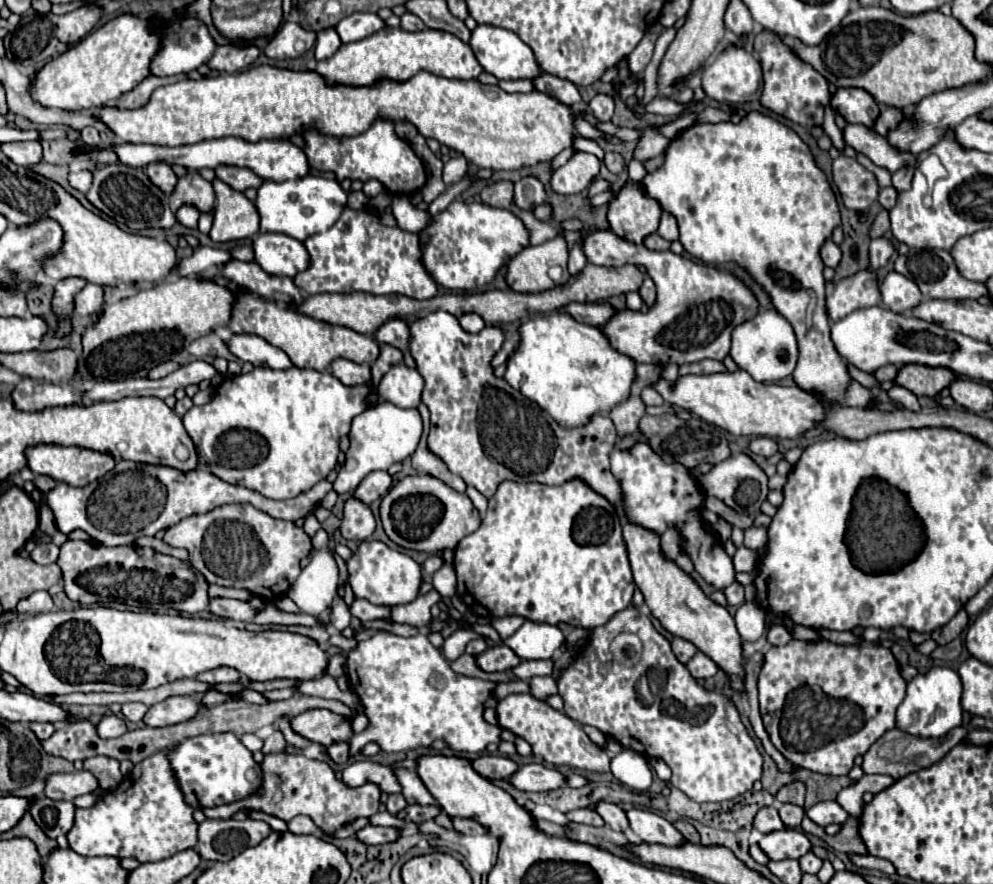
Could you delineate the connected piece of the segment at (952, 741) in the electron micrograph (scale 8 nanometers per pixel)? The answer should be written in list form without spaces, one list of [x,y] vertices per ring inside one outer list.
[[[958,726],[958,728],[950,730],[946,736],[938,738],[938,740],[918,740],[916,736],[906,736],[904,732],[898,732],[894,728],[890,732],[886,732],[878,742],[874,742],[870,746],[870,750],[864,756],[862,770],[864,770],[864,774],[888,774],[894,780],[898,780],[898,778],[902,778],[906,774],[918,772],[922,768],[930,768],[932,764],[942,760],[956,744],[960,744],[966,738],[966,734],[968,734],[968,730]]]

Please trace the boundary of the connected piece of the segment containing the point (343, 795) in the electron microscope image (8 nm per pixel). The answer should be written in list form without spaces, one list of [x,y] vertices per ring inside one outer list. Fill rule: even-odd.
[[[268,754],[262,762],[264,772],[264,786],[254,800],[254,796],[240,800],[238,804],[222,806],[222,808],[206,808],[204,816],[206,820],[228,820],[232,814],[236,814],[238,808],[252,808],[266,812],[270,816],[276,816],[280,820],[292,820],[298,814],[310,816],[312,822],[322,828],[324,832],[334,832],[344,824],[354,822],[360,816],[372,816],[378,812],[380,804],[380,790],[372,784],[360,786],[360,788],[348,788],[344,786],[336,776],[334,770],[320,760],[310,760],[302,754]]]

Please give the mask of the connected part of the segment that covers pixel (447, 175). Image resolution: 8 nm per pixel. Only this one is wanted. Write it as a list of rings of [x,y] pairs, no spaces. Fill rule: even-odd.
[[[458,156],[458,158],[452,158],[444,164],[444,170],[442,170],[442,180],[446,186],[462,180],[462,176],[468,174],[468,164],[466,164],[466,158],[464,156]]]

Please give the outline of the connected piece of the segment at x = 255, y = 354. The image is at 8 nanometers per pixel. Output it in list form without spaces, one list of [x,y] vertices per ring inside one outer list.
[[[232,334],[228,346],[240,360],[254,366],[266,366],[274,370],[286,370],[292,366],[290,358],[280,348],[274,348],[266,340],[252,334]]]

